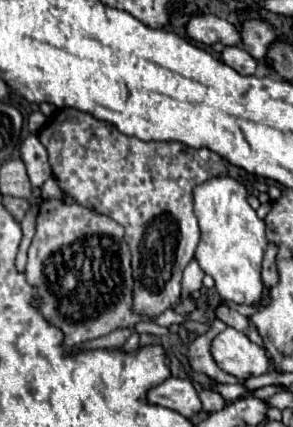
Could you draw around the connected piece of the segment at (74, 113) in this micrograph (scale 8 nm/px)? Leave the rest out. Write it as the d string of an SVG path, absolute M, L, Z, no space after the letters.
M60 108L42 128L38 138L48 148L52 174L60 182L60 188L78 204L106 214L126 228L126 242L132 252L134 310L142 316L156 316L166 308L174 308L180 300L182 272L194 258L200 240L200 228L192 208L192 190L214 176L226 176L228 172L224 160L208 148L190 148L174 140L144 142L134 136L126 136L112 124L76 108Z

